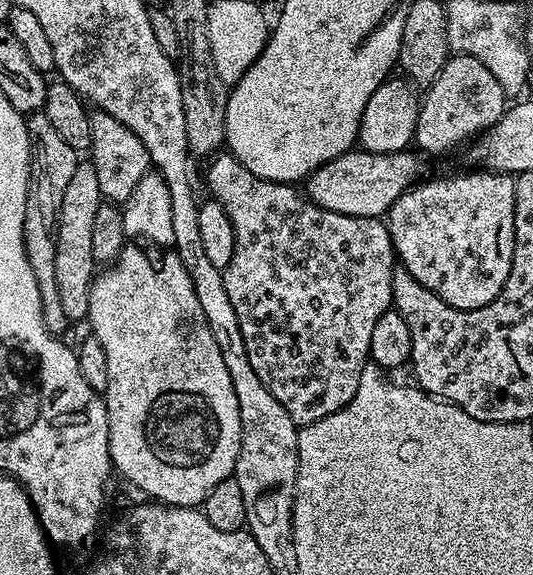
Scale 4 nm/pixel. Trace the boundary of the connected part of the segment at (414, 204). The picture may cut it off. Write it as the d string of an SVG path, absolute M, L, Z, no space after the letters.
M471 170L475 171L416 182L385 216L387 231L402 270L413 273L429 293L462 311L481 309L501 293L515 252L515 179L498 171Z

